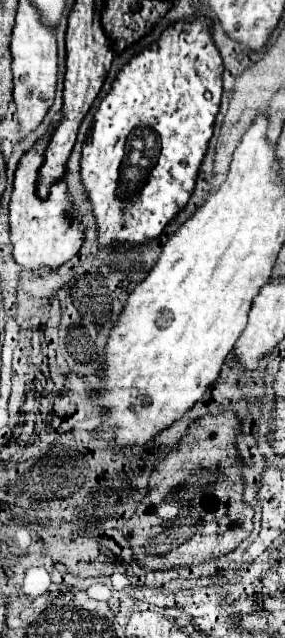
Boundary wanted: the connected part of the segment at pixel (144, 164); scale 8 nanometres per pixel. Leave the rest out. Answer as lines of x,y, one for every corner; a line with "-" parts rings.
191,18
191,20
177,22
177,24
169,26
153,46
149,46
147,50
143,50
141,54
137,54
135,58
131,58
131,62
117,74
111,92
99,104
99,108
95,112
95,118
93,118
93,124
91,124
91,130
89,130
87,140
83,144
83,154
81,154
81,184
85,188
87,202
91,206
93,216
95,216
95,224
97,224
97,246
107,248
107,246
117,244
117,242
147,244
147,242
159,238
159,234
163,232
163,228
189,202
191,192
195,188
199,166
201,166
201,162
205,158
205,152
207,152
207,146
209,146
209,140
211,140
211,134
213,134
213,122
215,122
215,116
219,112
219,100
221,100
223,62
219,58
219,52
215,50
215,44
211,42
211,34
207,34
207,26
209,26
209,20
207,18

